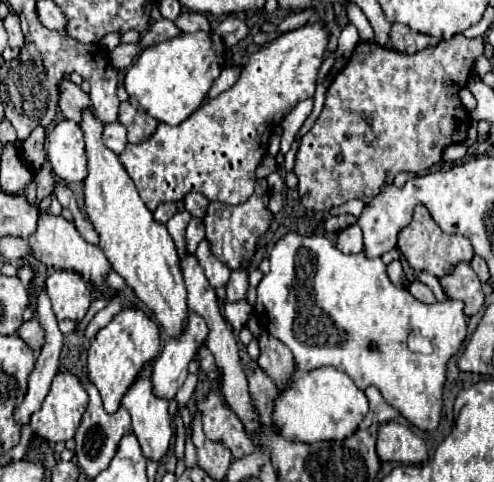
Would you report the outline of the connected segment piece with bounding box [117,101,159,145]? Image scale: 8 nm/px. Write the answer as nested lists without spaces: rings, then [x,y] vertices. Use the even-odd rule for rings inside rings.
[[[127,101],[119,105],[119,119],[117,121],[121,125],[125,125],[127,143],[133,143],[133,145],[147,141],[155,133],[157,125],[159,125],[157,119],[153,119],[145,111],[139,111],[139,109],[131,107],[131,103],[127,103]]]

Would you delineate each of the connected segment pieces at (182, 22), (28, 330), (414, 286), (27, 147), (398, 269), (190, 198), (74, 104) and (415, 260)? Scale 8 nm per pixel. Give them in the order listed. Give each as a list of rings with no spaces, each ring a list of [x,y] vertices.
[[[183,11],[179,15],[179,19],[175,21],[177,27],[185,33],[193,33],[193,31],[209,31],[209,19],[203,13],[195,13],[195,11]]]
[[[33,317],[31,321],[23,323],[21,329],[19,329],[19,337],[21,337],[33,351],[39,351],[39,349],[43,347],[43,343],[45,343],[45,331],[43,331],[39,319]]]
[[[415,281],[415,283],[411,283],[409,285],[409,293],[417,299],[417,301],[421,301],[421,303],[435,303],[435,295],[431,293],[431,289],[427,287],[427,285],[423,285],[423,283],[419,283],[419,281]]]
[[[35,127],[33,133],[21,143],[21,157],[33,171],[39,171],[43,161],[45,161],[45,157],[47,157],[43,141],[45,141],[45,129]]]
[[[395,259],[395,261],[391,261],[387,265],[387,275],[389,275],[389,279],[391,279],[393,285],[407,287],[407,277],[405,277],[405,271],[403,271],[403,265],[401,265],[399,259]]]
[[[189,193],[183,197],[183,203],[185,203],[185,209],[193,215],[193,217],[203,217],[205,211],[207,211],[207,199],[201,195],[201,193]]]
[[[67,77],[61,79],[59,83],[59,109],[65,119],[71,119],[79,123],[79,115],[83,107],[91,107],[89,95],[79,89],[79,85],[71,83]]]
[[[417,205],[411,223],[401,229],[399,233],[399,243],[397,249],[401,251],[401,255],[407,259],[407,263],[419,273],[419,271],[427,271],[435,277],[443,277],[449,275],[457,263],[465,261],[469,263],[473,259],[473,247],[469,243],[467,237],[459,237],[459,235],[447,235],[439,229],[439,225],[433,221],[431,213],[427,211],[425,205]]]

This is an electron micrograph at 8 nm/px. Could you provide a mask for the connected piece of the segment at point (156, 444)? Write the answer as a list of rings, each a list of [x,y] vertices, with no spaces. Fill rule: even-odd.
[[[151,359],[139,373],[137,381],[129,387],[129,391],[123,397],[123,405],[129,409],[131,417],[133,417],[133,431],[139,437],[139,443],[143,447],[143,453],[147,455],[147,459],[151,461],[159,461],[169,447],[171,441],[171,415],[169,415],[169,401],[161,399],[153,393],[153,385],[151,385],[151,371],[153,371],[155,359]]]

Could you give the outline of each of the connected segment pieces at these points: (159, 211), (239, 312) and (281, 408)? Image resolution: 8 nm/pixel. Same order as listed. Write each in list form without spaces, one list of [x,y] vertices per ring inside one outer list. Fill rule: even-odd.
[[[161,203],[157,205],[157,209],[153,211],[155,219],[159,219],[161,223],[167,223],[169,217],[173,217],[177,213],[177,203]]]
[[[239,301],[239,303],[227,303],[225,305],[225,317],[227,317],[227,323],[233,327],[235,333],[239,333],[247,319],[253,315],[253,307],[247,303],[247,301]]]
[[[323,367],[319,371],[299,371],[295,369],[289,389],[279,393],[275,401],[273,423],[287,441],[295,443],[317,443],[317,441],[343,441],[351,437],[359,423],[365,419],[369,403],[365,393],[355,387],[347,373]]]

